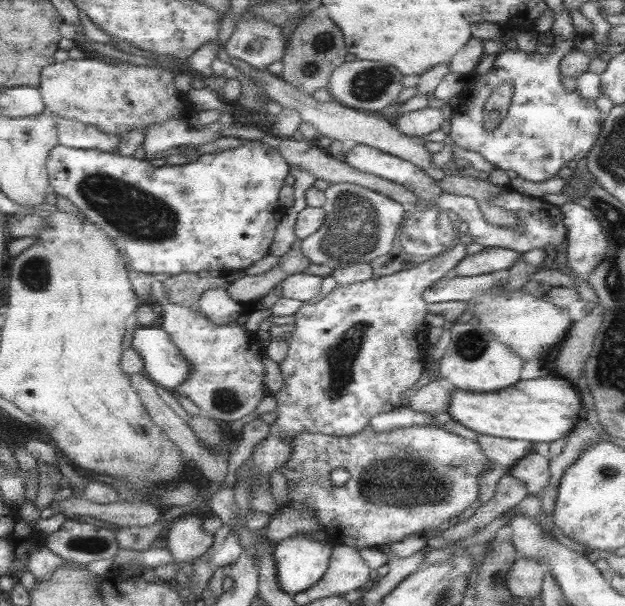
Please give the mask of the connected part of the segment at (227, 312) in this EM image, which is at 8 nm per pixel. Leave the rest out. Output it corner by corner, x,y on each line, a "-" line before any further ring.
226,288
207,289
196,301
199,313
215,324
237,323
242,319
240,302
232,300

